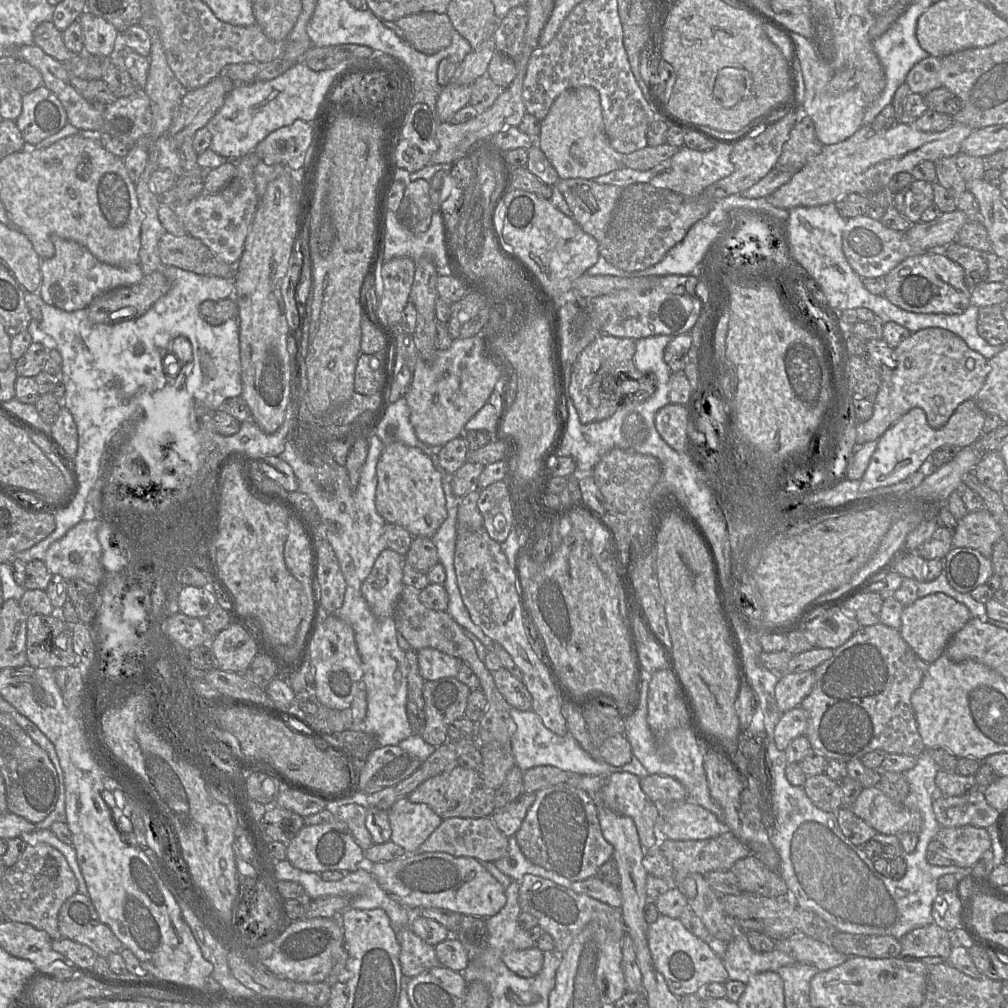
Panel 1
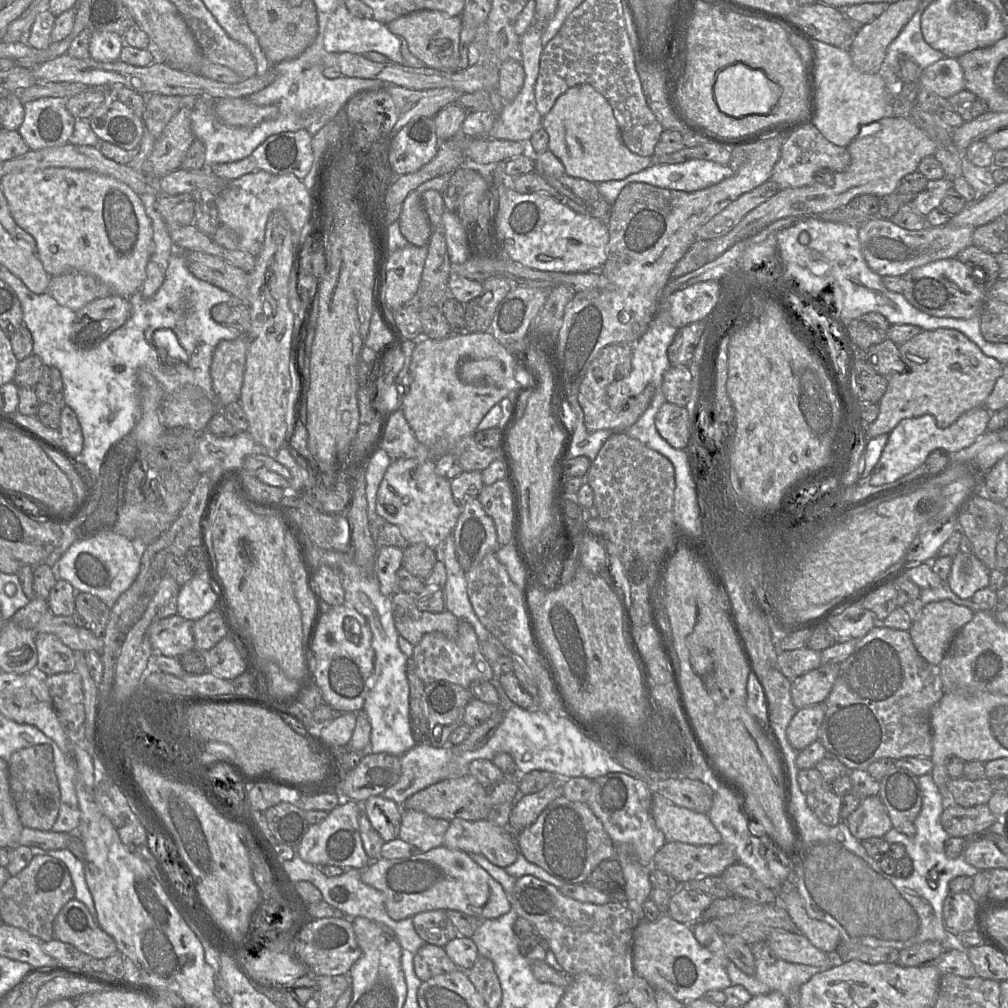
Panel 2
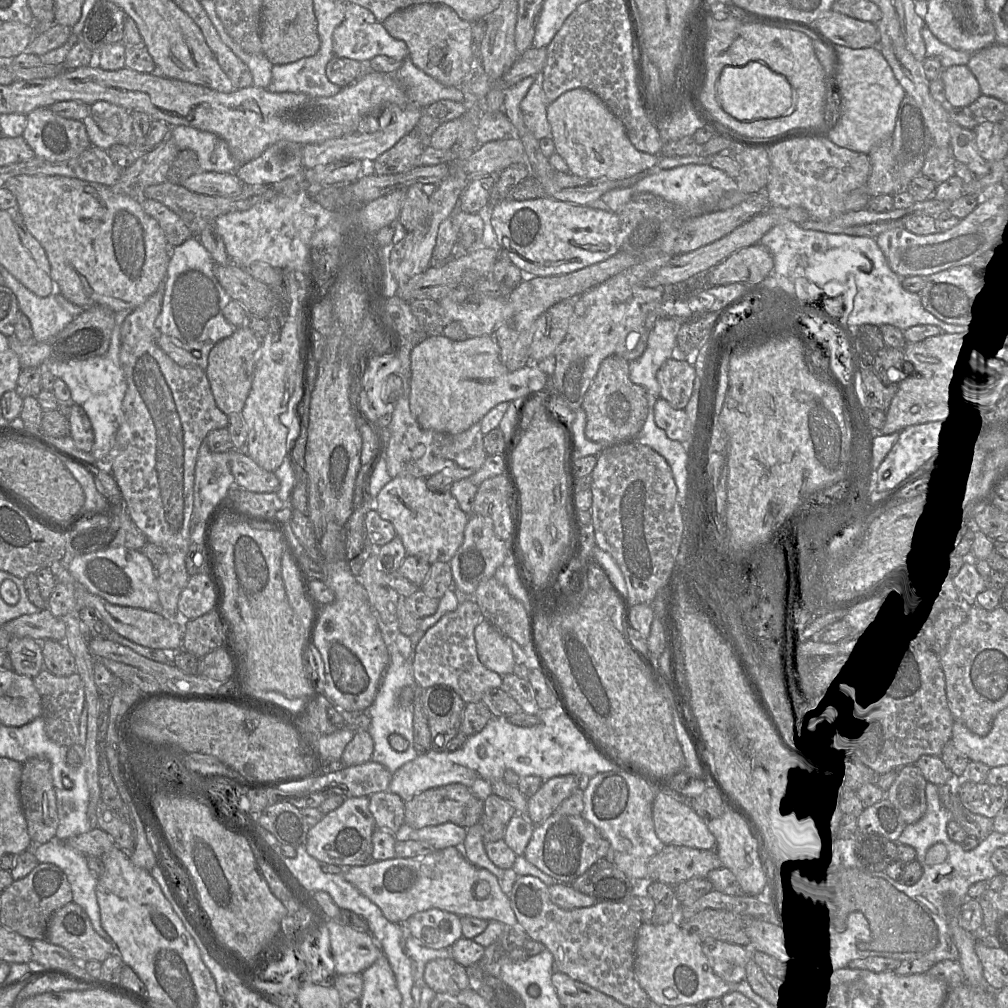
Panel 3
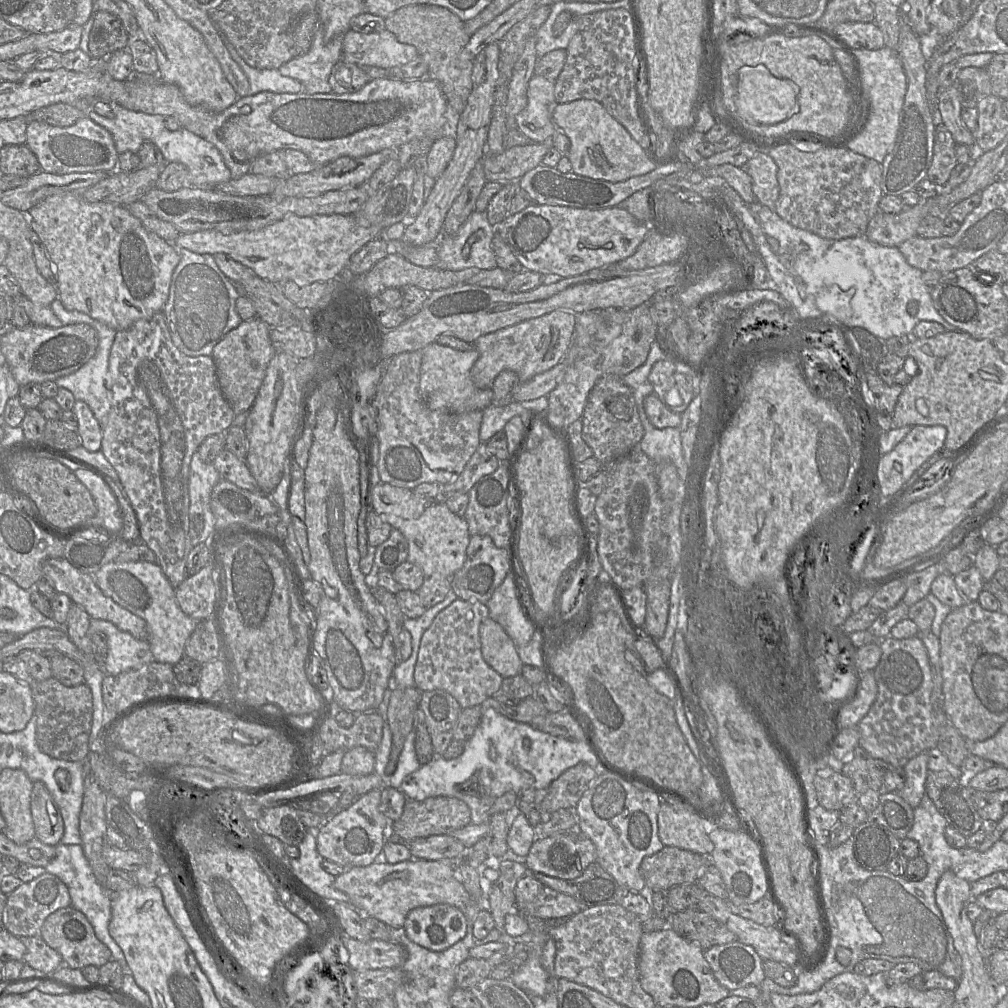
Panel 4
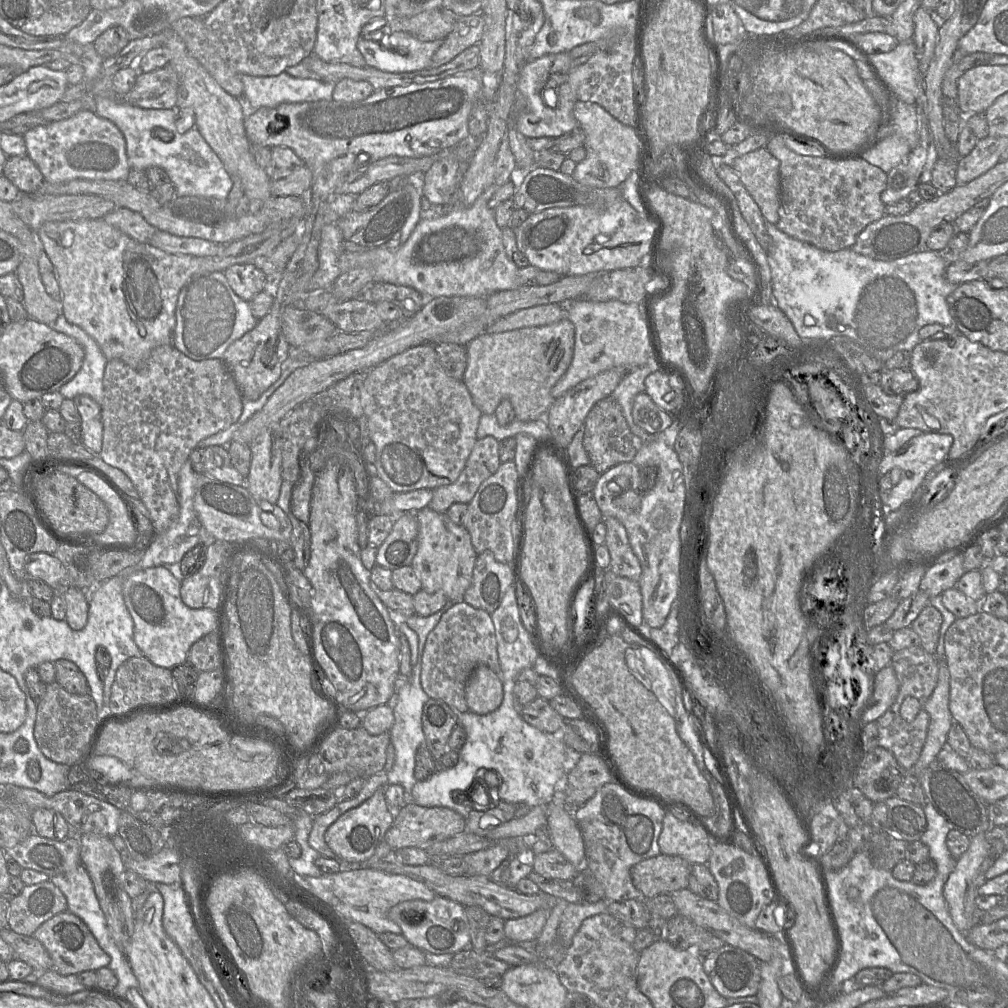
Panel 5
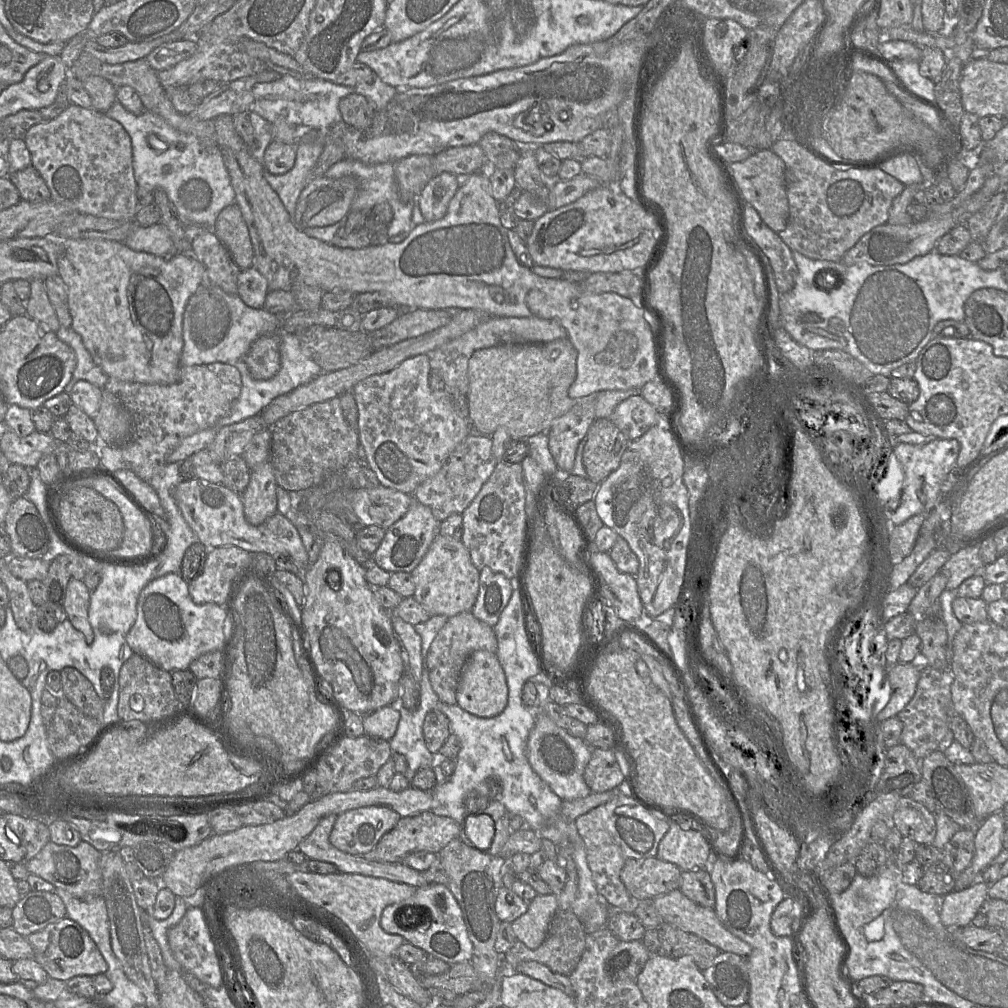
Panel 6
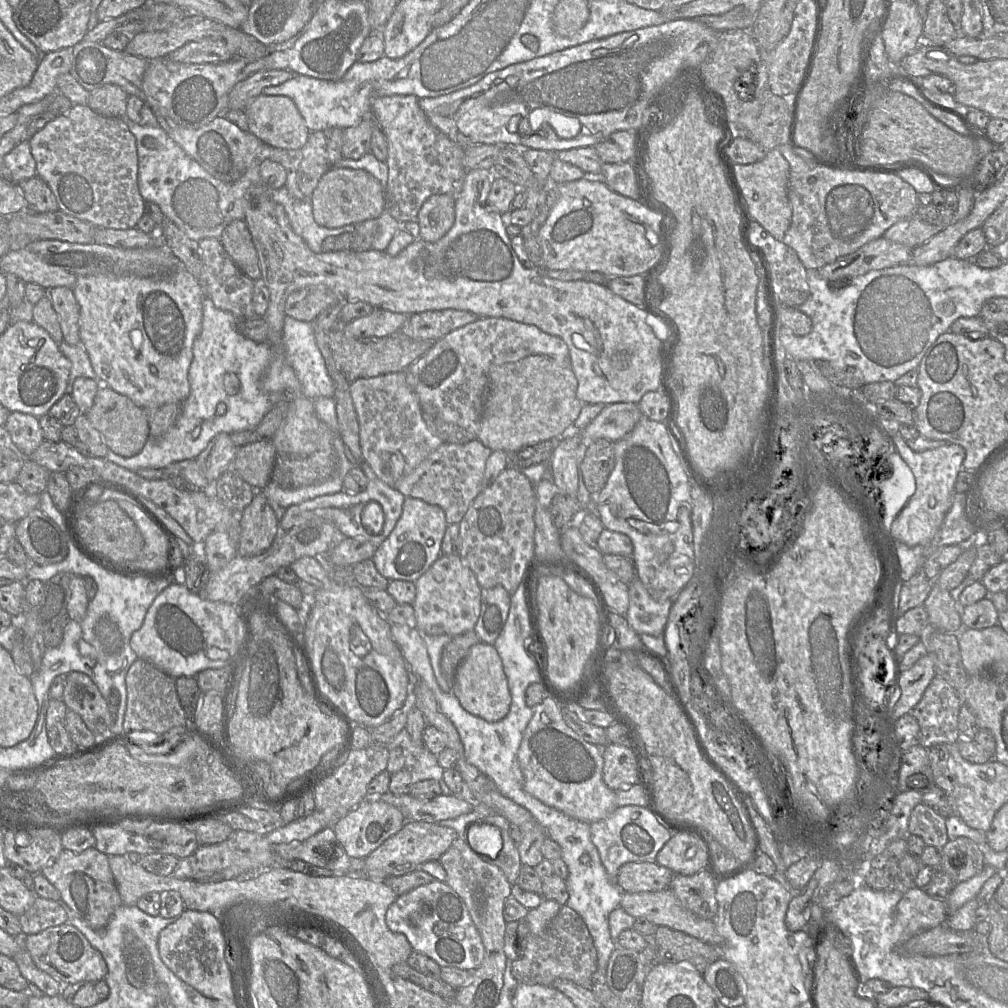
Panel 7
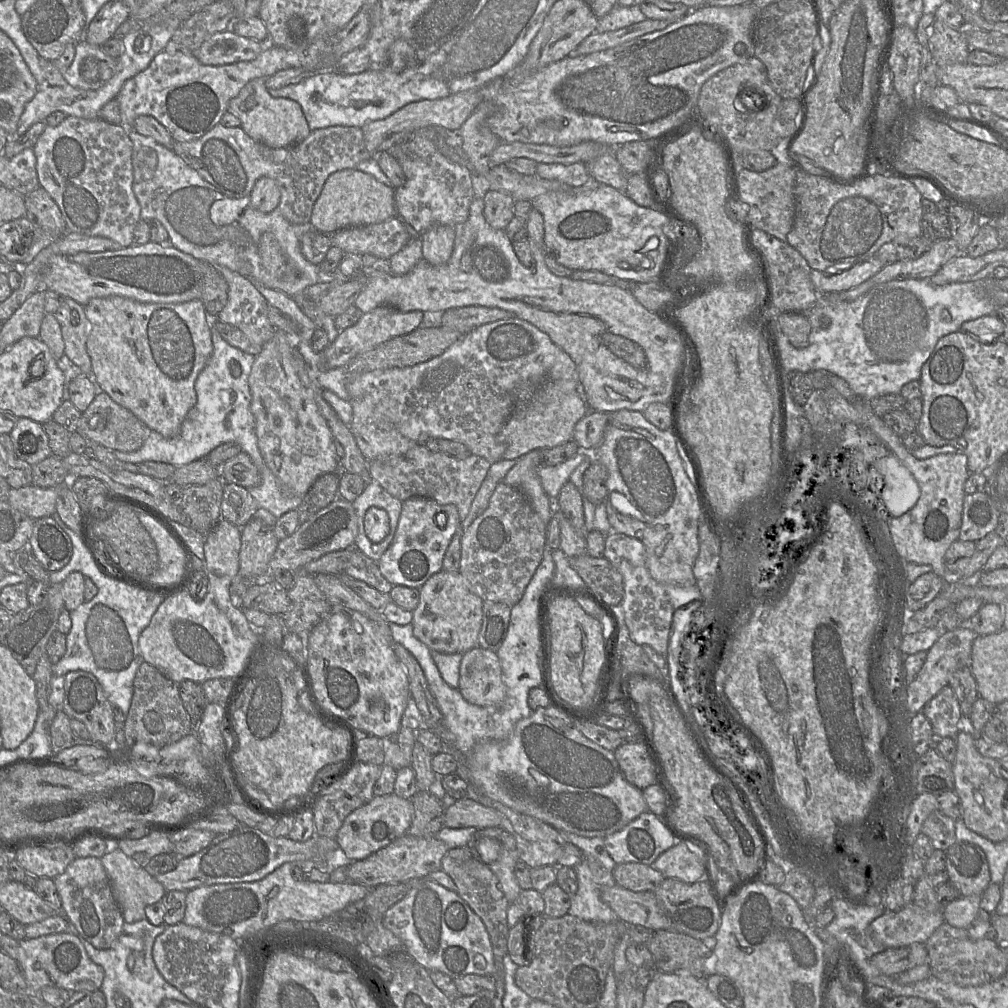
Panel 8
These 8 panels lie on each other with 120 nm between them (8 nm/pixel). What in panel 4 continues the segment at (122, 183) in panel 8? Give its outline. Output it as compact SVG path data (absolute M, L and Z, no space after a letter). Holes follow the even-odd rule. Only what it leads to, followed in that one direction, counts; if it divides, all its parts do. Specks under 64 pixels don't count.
M86 115L68 127L30 121L26 128L26 145L36 156L41 169L51 174L86 172L111 173L118 168L118 153L112 135Z

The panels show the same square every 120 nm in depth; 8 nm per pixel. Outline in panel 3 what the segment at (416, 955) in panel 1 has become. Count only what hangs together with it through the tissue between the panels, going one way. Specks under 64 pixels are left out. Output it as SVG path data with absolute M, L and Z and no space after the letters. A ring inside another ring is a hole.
M438 958L428 962L424 970L424 980L436 993L455 995L474 987L466 968L453 958Z

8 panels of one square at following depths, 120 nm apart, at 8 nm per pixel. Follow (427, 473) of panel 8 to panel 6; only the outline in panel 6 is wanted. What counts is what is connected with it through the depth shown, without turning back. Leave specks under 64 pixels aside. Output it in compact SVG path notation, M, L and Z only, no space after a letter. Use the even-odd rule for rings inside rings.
M469 434L449 455L441 469L421 483L412 496L429 507L436 520L442 523L450 515L464 512L489 479L496 465L491 437Z

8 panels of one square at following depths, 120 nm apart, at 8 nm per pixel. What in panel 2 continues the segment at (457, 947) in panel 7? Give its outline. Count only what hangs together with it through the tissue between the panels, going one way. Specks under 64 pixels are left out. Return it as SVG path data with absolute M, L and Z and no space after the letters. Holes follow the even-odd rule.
M446 910L421 912L413 916L413 925L424 942L444 947L458 936L458 932L448 918Z

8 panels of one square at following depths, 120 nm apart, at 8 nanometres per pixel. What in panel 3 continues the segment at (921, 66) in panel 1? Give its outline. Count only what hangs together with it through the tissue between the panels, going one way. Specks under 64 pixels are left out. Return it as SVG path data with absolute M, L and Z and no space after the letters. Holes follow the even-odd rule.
M967 65L943 68L939 76L944 82L946 103L953 107L969 106L982 94Z

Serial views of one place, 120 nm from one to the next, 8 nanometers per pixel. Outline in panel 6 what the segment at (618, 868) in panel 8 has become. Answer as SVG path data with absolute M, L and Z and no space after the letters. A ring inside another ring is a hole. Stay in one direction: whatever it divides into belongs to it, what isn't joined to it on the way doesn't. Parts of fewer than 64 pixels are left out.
M657 857L628 859L620 879L634 901L654 899L679 889L682 870Z

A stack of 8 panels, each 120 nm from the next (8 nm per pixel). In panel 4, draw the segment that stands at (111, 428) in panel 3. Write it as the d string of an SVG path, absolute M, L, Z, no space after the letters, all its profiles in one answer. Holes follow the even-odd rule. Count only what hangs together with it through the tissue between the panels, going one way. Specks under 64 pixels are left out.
M95 319L93 328L99 336L95 356L74 373L60 377L54 382L58 388L69 390L76 400L87 403L102 428L106 425L110 409L109 392L105 382L109 356L117 331Z

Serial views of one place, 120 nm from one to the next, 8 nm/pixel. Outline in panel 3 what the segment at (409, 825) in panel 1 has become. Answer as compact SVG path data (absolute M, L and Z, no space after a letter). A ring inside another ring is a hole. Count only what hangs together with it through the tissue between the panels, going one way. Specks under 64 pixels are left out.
M451 822L435 826L427 826L415 829L405 823L395 833L396 841L425 841L436 850L447 847L461 847L466 838L467 828L458 826Z

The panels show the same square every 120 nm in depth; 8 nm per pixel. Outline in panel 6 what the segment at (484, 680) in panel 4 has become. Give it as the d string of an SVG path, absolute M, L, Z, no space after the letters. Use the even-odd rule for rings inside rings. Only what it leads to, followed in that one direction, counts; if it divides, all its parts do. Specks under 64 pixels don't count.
M462 612L450 617L434 638L427 655L429 679L440 701L454 705L460 674L467 658L477 650L496 653L498 642L494 630L474 617L472 612Z

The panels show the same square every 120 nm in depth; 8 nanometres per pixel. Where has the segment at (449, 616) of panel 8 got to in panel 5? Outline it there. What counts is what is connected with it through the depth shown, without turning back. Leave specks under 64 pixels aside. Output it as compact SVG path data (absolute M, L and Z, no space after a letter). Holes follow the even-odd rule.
M430 507L415 512L418 521L418 549L411 566L418 575L422 589L428 593L443 592L448 601L462 602L466 590L472 583L473 570L477 554L471 537L464 526L455 524L446 513L439 513Z

